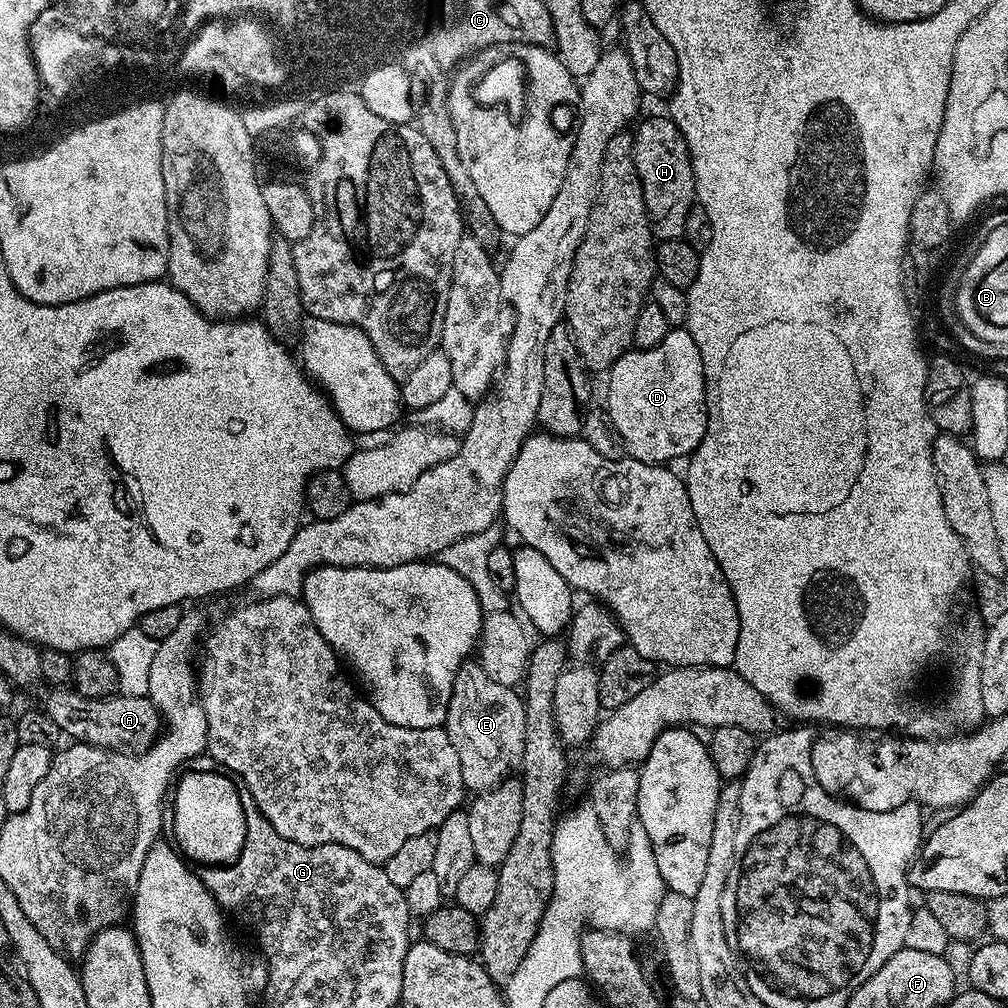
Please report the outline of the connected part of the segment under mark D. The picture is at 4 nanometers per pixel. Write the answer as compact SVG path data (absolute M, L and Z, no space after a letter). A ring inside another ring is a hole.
M669 327L666 338L653 348L623 352L606 373L608 404L606 410L624 443L625 453L631 459L647 464L671 465L671 460L683 461L691 457L708 433L708 389L704 386L702 354L687 327Z

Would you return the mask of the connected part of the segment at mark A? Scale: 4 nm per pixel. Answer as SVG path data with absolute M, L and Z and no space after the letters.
M53 687L42 704L43 711L60 728L65 737L96 748L135 754L145 752L156 742L162 728L162 717L147 696L117 694L106 698L86 698L71 687Z

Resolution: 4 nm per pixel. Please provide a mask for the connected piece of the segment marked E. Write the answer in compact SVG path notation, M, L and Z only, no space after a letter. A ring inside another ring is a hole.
M475 659L465 660L452 683L446 731L454 750L458 750L462 782L469 793L487 792L509 779L508 771L515 769L524 755L525 730L521 693L516 688L502 686L502 682L494 682Z

